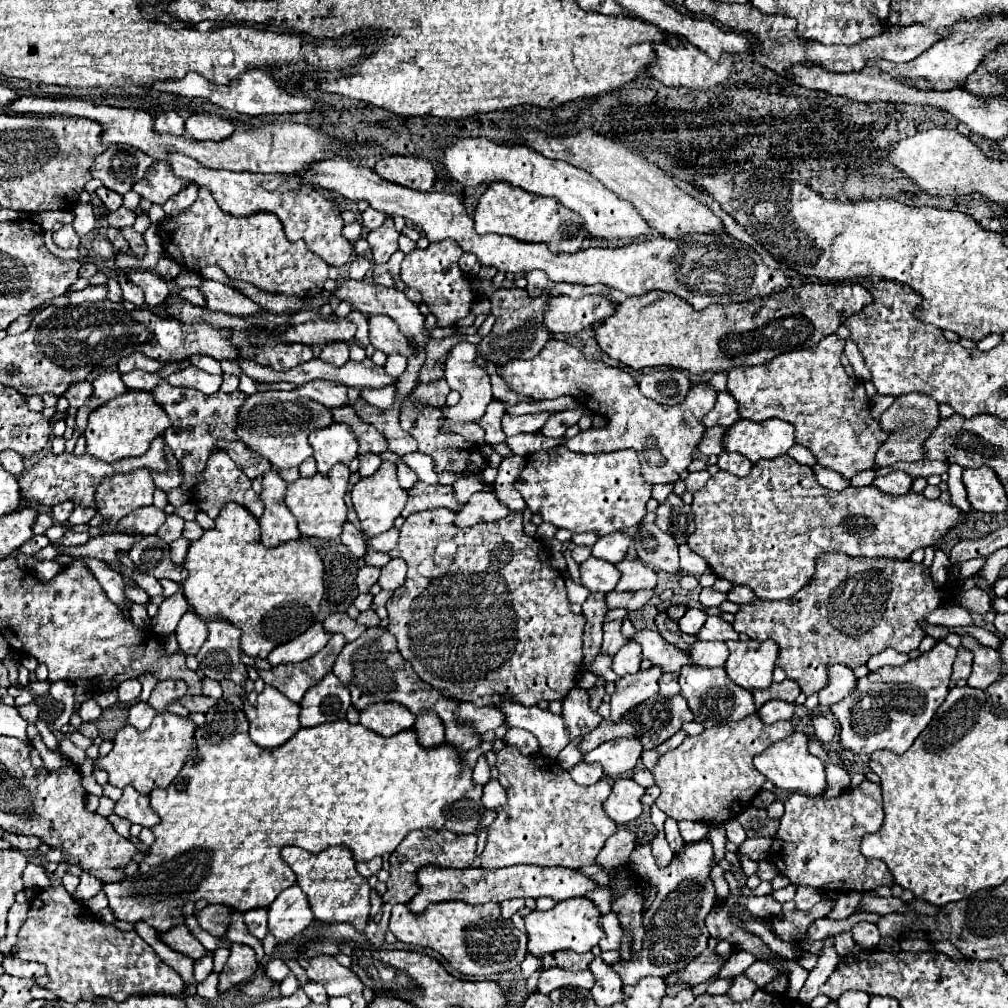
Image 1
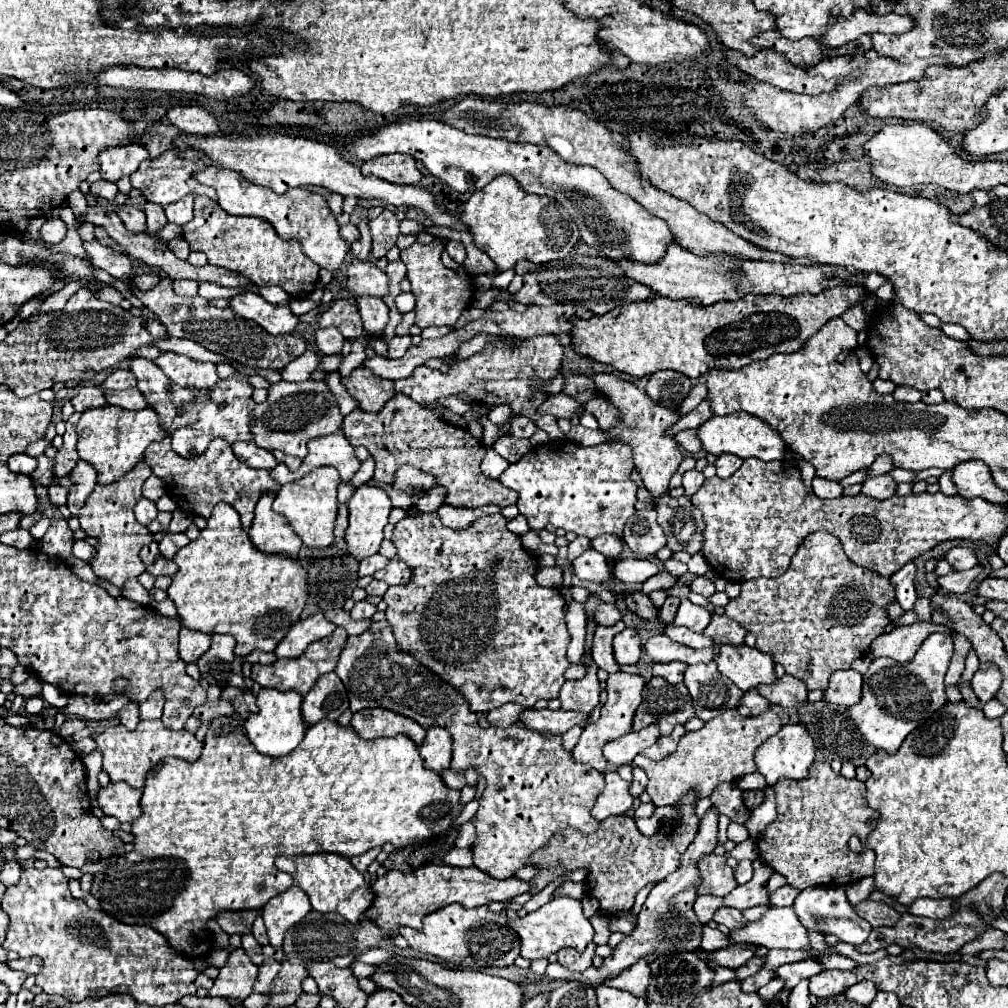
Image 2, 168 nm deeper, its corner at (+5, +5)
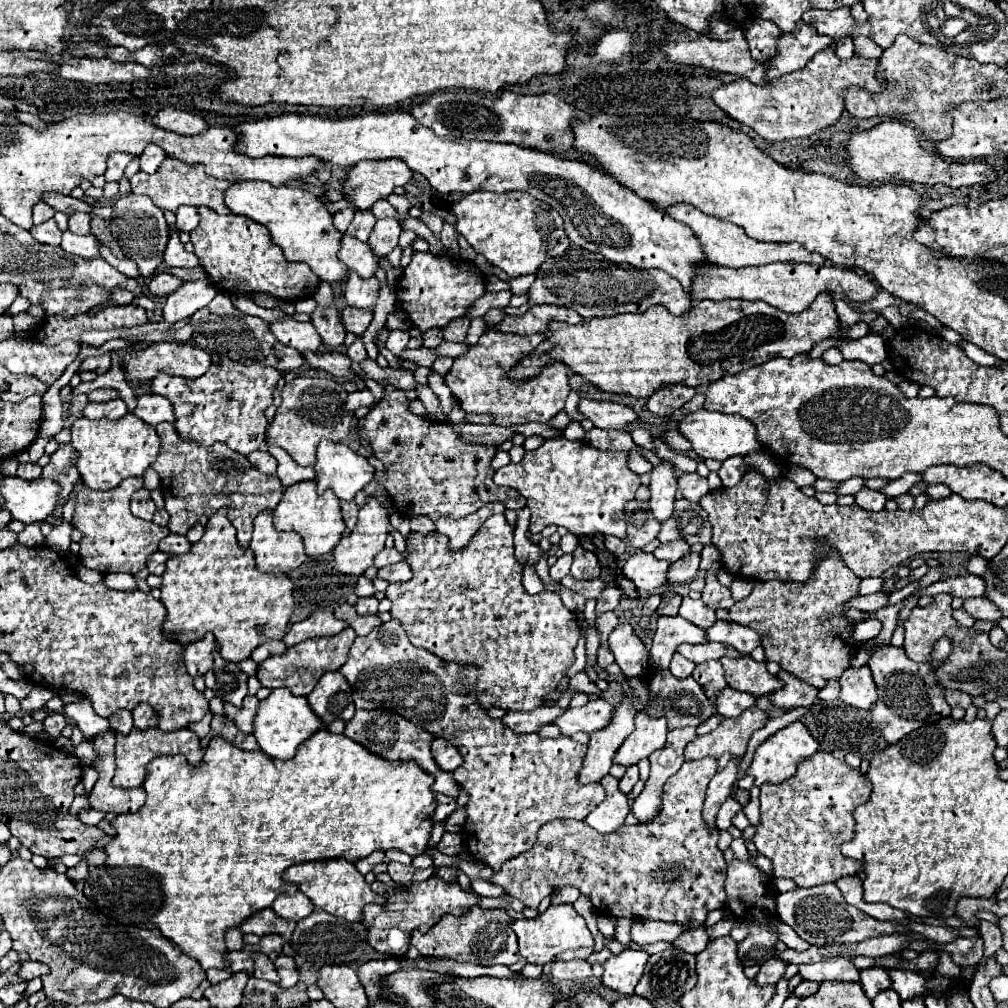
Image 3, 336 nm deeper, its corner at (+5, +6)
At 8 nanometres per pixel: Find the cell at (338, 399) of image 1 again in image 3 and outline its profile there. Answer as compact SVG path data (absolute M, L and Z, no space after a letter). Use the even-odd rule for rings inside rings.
M369 389L349 393L349 397L347 397L347 409L349 411L355 411L359 407L375 407L375 405L377 405L377 399Z

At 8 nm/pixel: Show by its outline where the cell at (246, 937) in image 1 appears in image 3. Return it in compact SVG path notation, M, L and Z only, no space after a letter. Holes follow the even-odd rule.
M261 951L255 953L255 973L253 973L253 975L259 977L259 979L267 979L267 981L279 985L279 977L277 977L275 965L273 965L273 963L269 961L269 957L267 957L265 953L261 953Z

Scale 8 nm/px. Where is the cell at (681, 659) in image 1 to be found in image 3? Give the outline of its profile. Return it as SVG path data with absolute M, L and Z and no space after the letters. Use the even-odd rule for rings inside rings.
M699 643L699 645L681 645L677 649L683 657L687 657L693 663L703 663L709 659L721 659L721 657L741 657L743 653L737 653L731 645L721 645L721 643Z

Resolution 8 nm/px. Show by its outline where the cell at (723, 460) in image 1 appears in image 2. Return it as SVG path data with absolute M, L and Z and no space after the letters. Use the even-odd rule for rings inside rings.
M721 454L721 456L717 456L717 462L715 462L717 476L729 478L731 474L735 474L737 468L741 468L741 464L743 464L743 458L737 458L733 454Z

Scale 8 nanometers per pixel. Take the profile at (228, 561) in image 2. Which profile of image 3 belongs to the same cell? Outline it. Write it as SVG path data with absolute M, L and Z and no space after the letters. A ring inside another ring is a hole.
M219 509L213 513L205 525L203 537L191 545L191 551L185 555L171 555L167 561L167 569L163 573L161 583L161 601L167 609L163 631L171 633L175 641L181 645L191 645L205 637L205 633L213 633L219 641L219 653L225 661L239 663L249 659L253 649L265 643L267 639L283 639L289 627L289 617L293 613L293 583L287 575L277 573L261 573L255 567L253 551L241 549L235 539L235 529L227 519L227 509Z

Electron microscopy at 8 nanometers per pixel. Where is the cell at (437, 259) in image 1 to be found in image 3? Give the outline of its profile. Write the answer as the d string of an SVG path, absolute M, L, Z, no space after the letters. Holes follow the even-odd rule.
M413 253L411 263L403 269L401 279L395 285L397 291L397 307L405 311L411 323L419 331L429 331L433 327L443 329L453 319L463 317L467 309L485 293L485 275L479 271L475 263L453 259L447 255L431 255Z

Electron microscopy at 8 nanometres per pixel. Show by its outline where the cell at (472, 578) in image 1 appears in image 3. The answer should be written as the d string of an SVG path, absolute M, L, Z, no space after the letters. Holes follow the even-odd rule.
M503 515L489 517L473 535L471 543L459 551L449 551L447 537L435 535L409 535L407 563L411 565L413 579L409 583L393 583L387 587L385 597L393 603L391 615L403 623L409 641L415 647L427 649L443 661L475 663L481 671L477 683L477 699L483 709L501 707L509 711L535 709L559 685L565 669L573 663L573 649L579 641L577 615L571 613L557 593L529 595L521 585L523 565L513 555L513 527Z

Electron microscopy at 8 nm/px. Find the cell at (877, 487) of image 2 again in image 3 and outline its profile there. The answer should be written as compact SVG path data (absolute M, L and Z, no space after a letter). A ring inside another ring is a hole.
M861 489L855 495L855 503L867 511L881 511L885 507L885 501L887 501L887 497L879 491L873 491L873 489Z

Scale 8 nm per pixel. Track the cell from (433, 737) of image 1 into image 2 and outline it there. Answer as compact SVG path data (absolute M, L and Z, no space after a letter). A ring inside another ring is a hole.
M429 726L425 742L419 746L421 758L425 760L425 766L443 772L451 764L451 734L441 726Z

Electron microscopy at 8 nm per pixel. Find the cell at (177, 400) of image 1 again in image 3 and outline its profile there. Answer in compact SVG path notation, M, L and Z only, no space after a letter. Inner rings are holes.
M221 357L219 365L213 365L209 373L195 381L161 373L151 381L151 391L171 401L177 415L175 429L181 437L191 437L203 447L219 441L241 455L249 455L265 441L265 409L273 403L273 391L279 379L281 373L273 367L241 365L229 357Z

